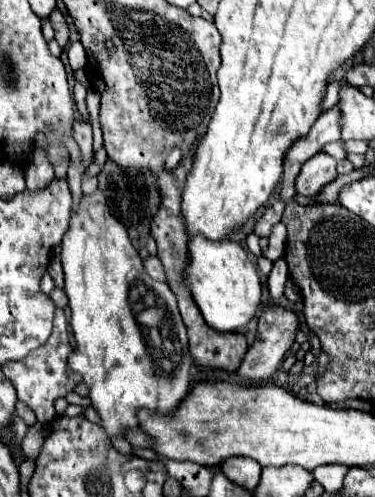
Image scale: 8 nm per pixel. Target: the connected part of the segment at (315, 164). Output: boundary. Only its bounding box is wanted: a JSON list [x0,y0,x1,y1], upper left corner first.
[295,151,337,197]

